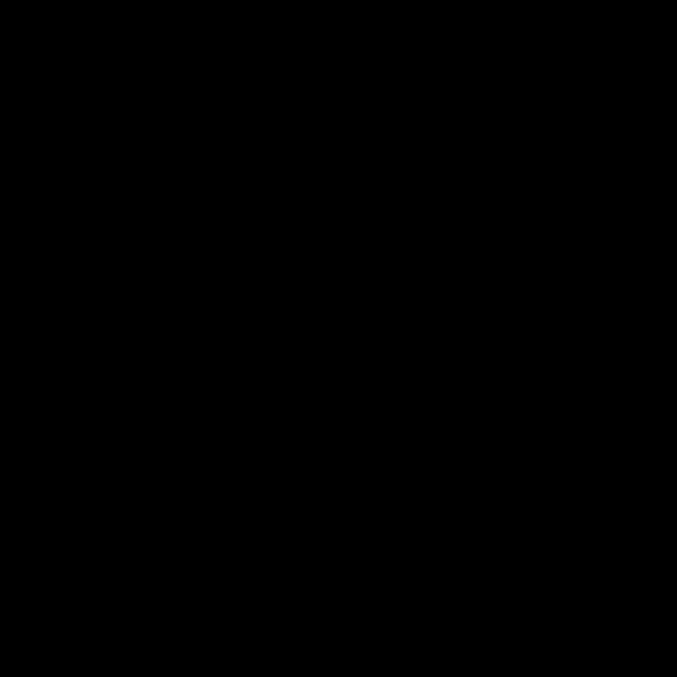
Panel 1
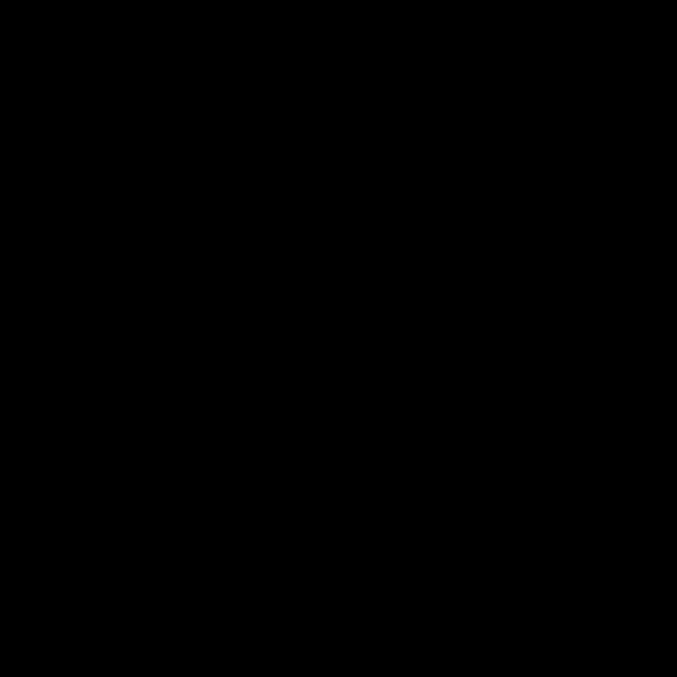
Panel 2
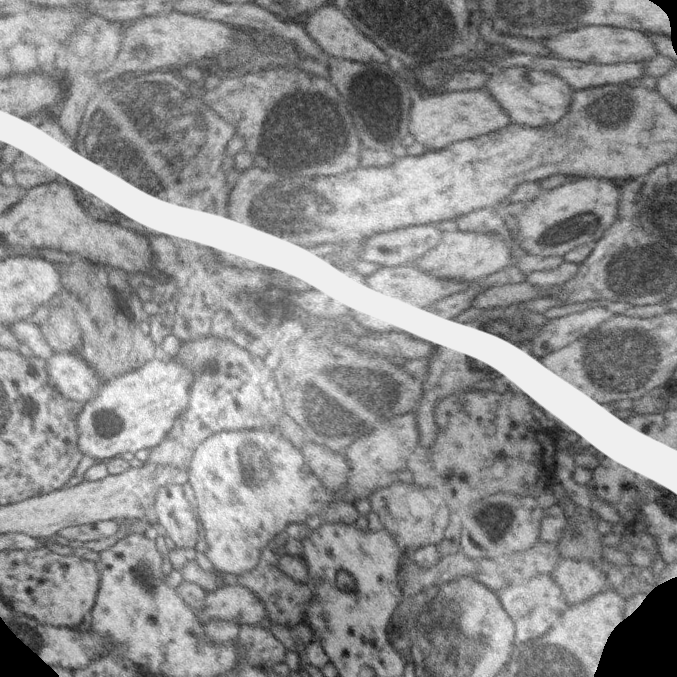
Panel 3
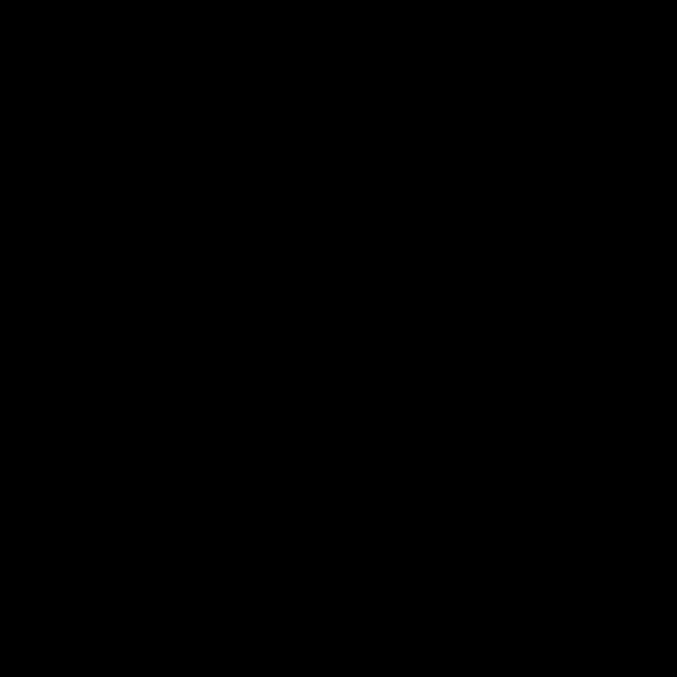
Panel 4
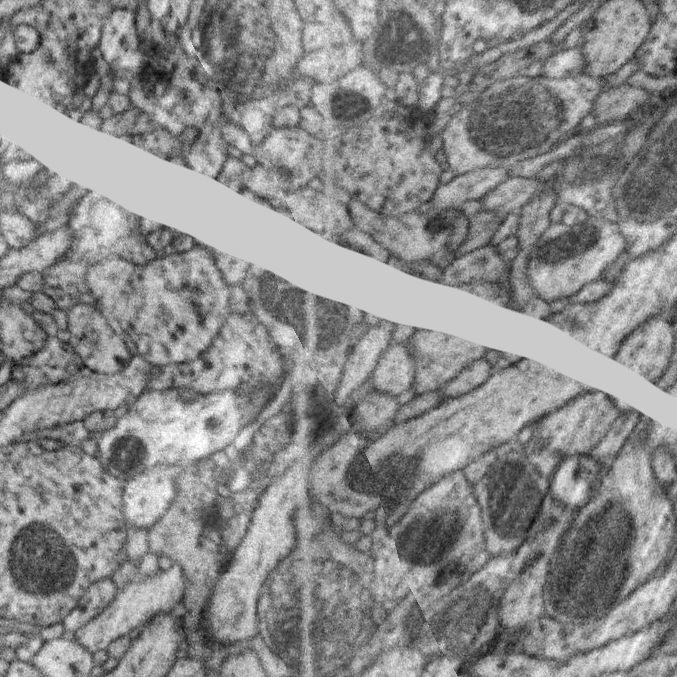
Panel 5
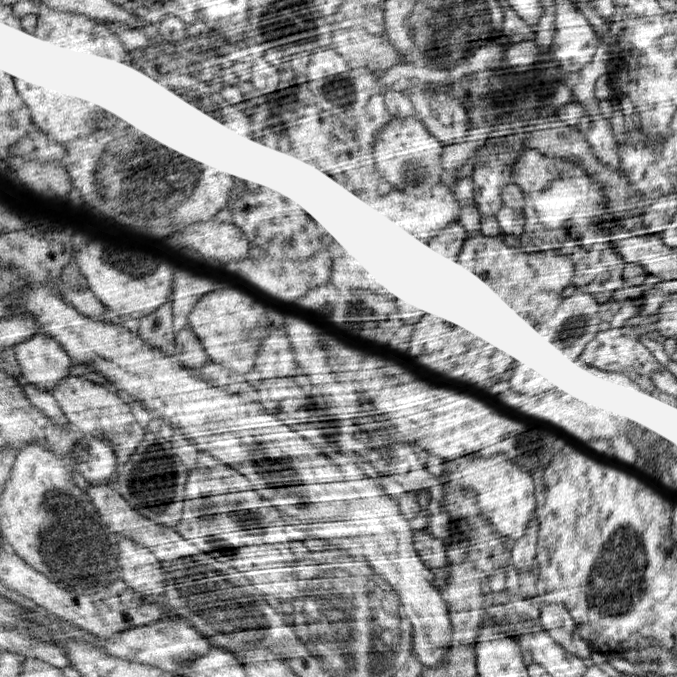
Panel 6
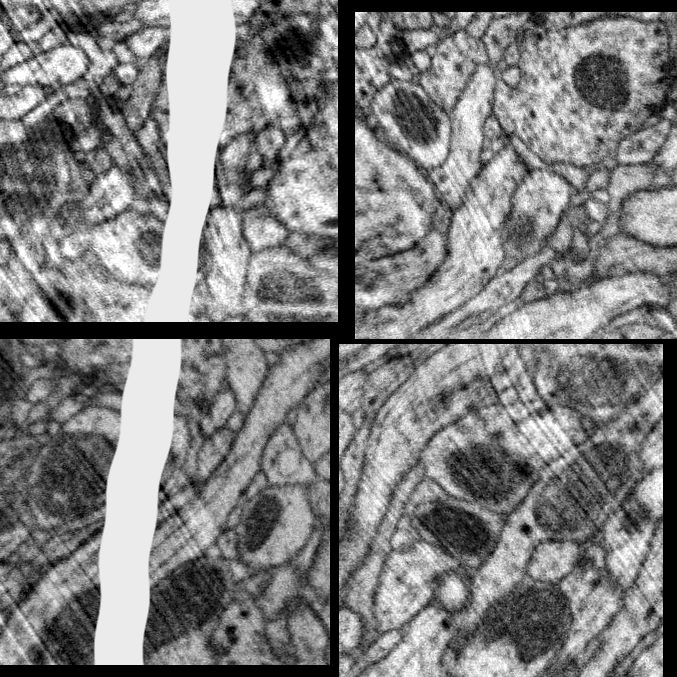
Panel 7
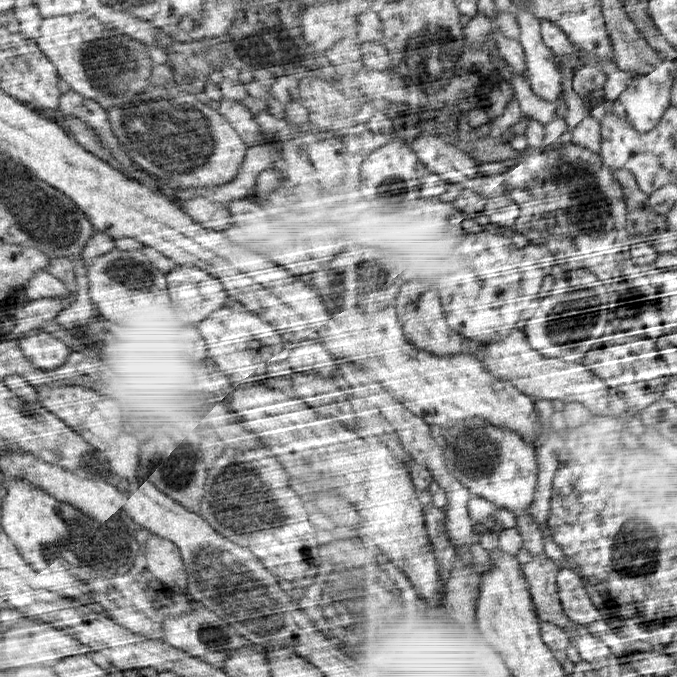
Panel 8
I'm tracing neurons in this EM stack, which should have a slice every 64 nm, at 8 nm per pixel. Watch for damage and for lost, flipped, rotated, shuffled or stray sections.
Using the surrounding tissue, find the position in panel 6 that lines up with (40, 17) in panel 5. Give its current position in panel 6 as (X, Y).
(658, 21)

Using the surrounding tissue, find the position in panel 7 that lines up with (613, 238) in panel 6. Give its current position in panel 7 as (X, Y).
(311, 26)

